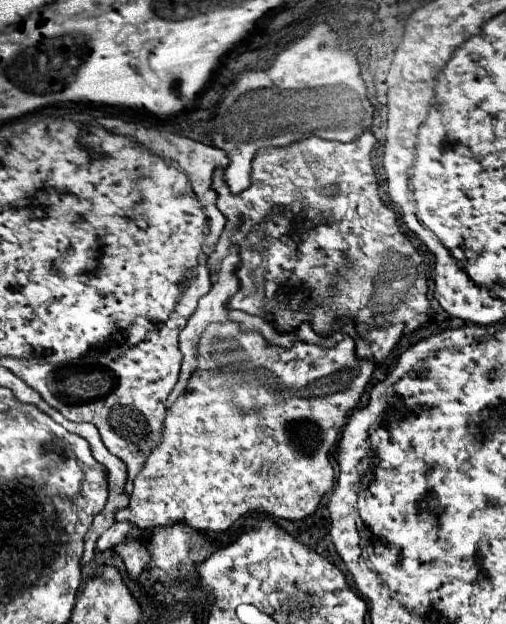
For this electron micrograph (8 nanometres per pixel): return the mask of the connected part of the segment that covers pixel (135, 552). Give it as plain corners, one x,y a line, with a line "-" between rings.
124,542
124,544
118,544
114,552
122,558
122,562
124,562
126,572
128,572
130,578
138,578
140,572
150,562
150,554
148,554
148,550
140,542

